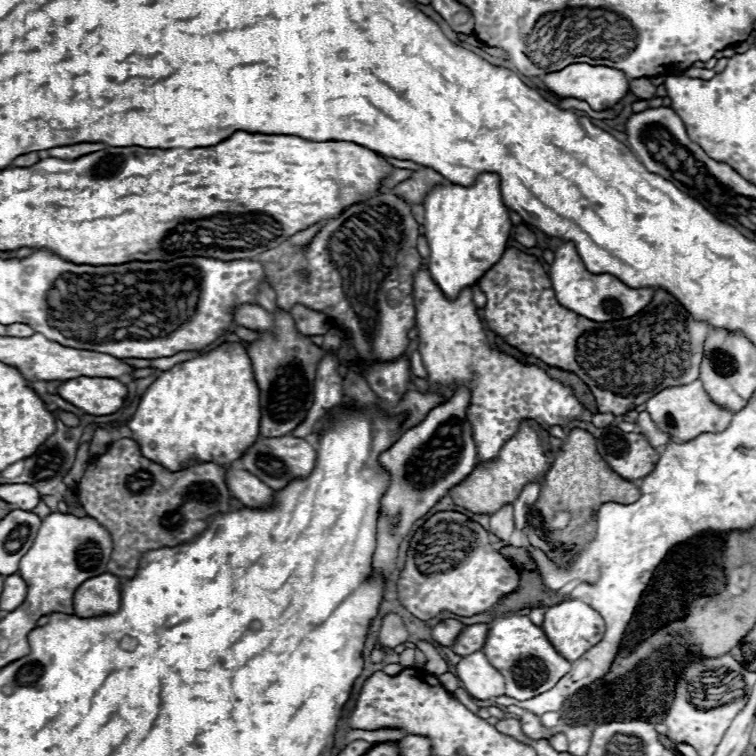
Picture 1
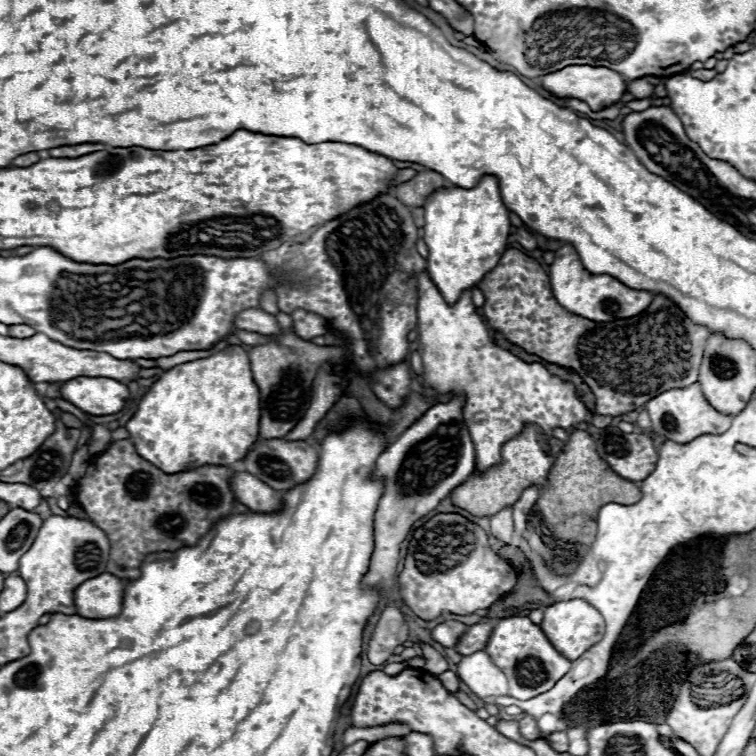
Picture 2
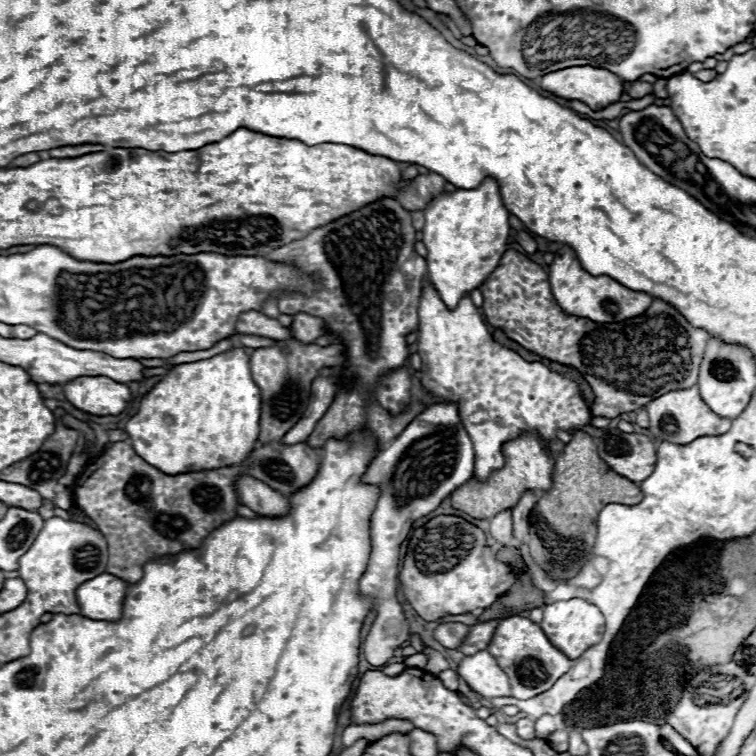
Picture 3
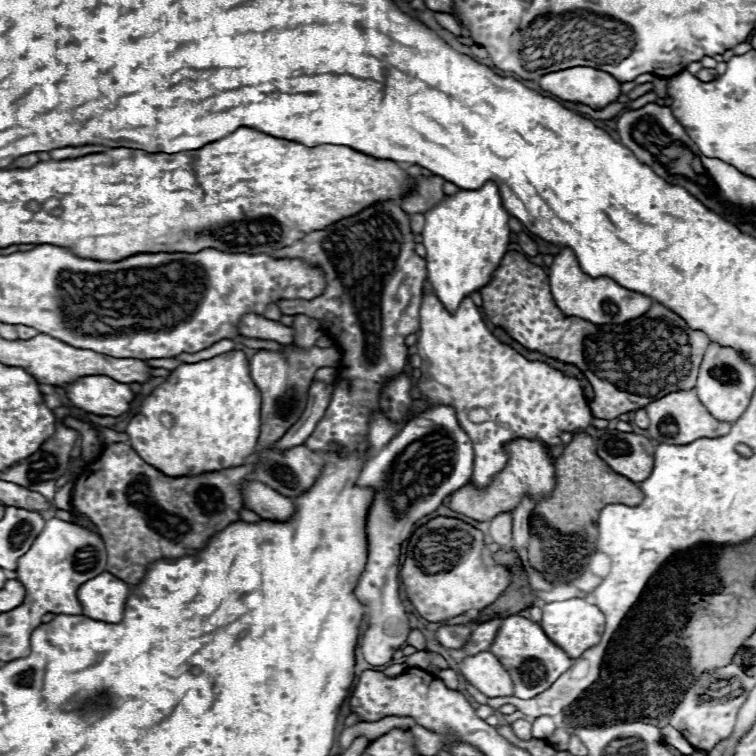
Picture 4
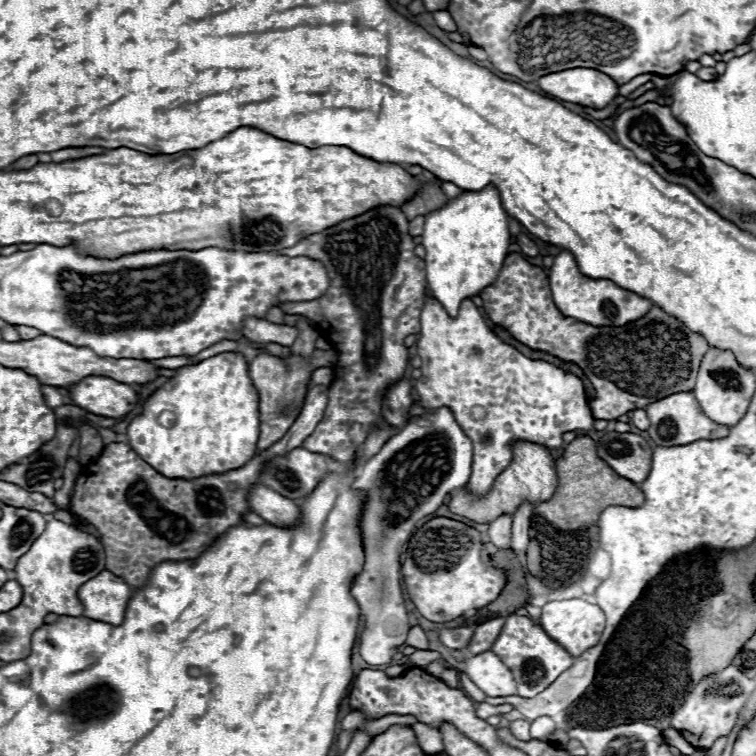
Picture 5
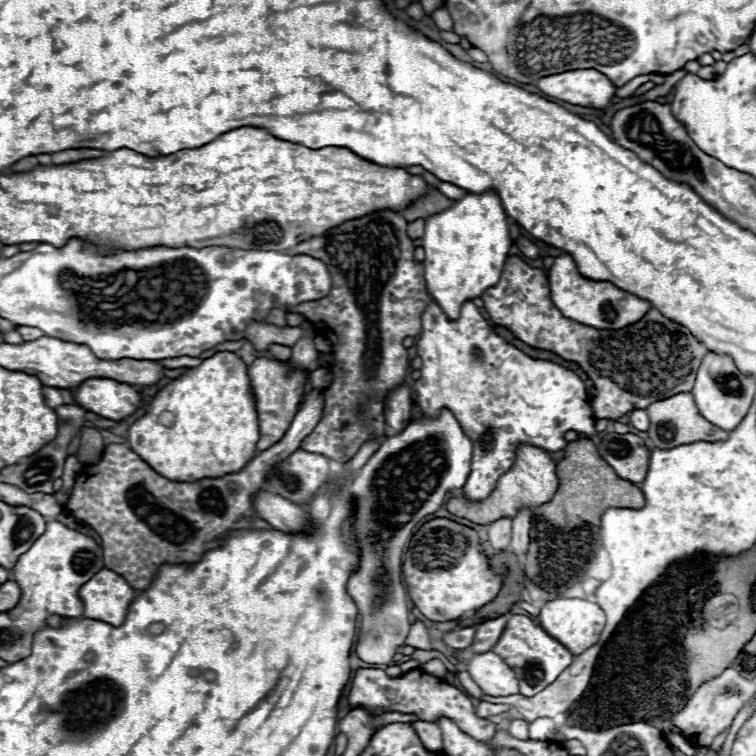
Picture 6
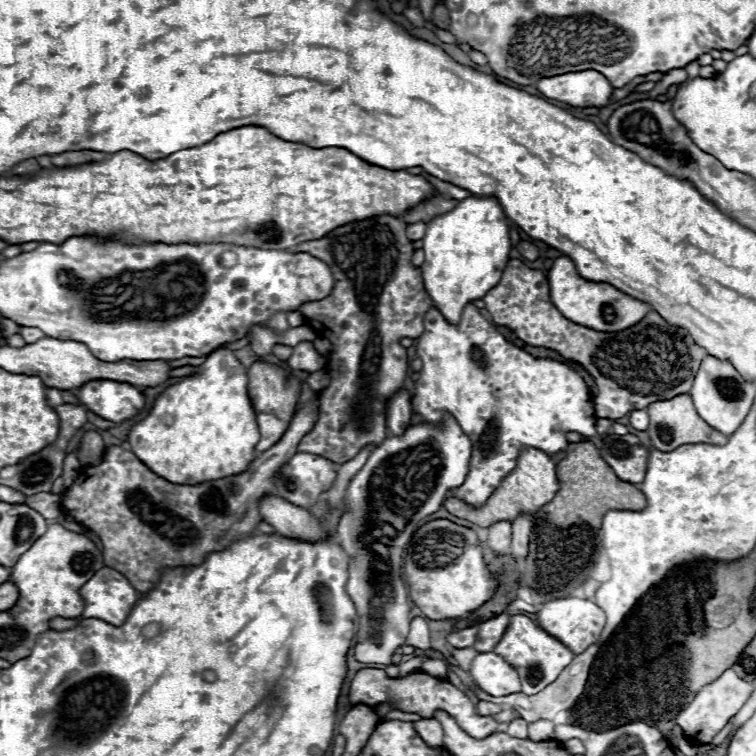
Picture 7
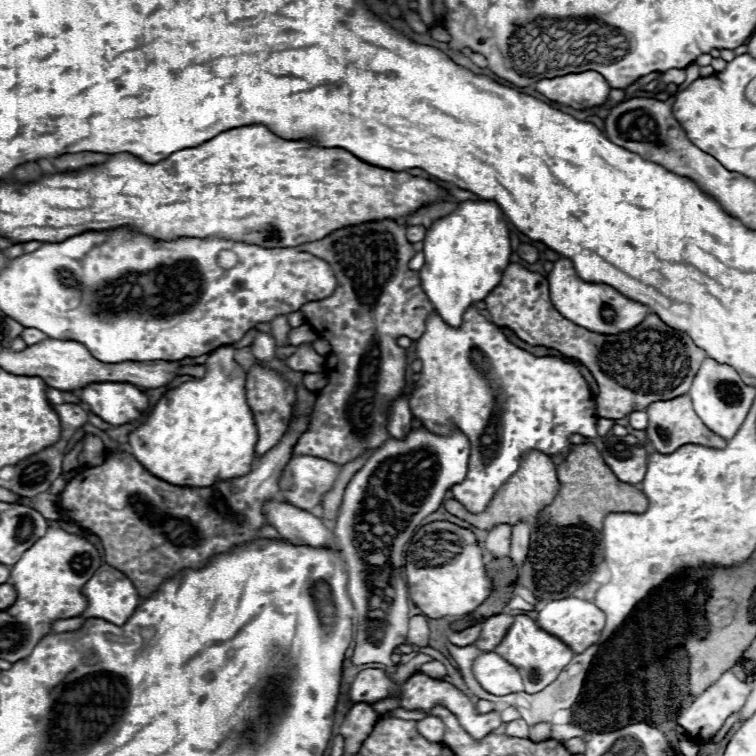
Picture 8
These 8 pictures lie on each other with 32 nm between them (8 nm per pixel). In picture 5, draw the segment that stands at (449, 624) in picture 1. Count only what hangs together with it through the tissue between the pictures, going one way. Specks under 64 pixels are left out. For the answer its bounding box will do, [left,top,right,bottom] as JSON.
[440,626,474,650]

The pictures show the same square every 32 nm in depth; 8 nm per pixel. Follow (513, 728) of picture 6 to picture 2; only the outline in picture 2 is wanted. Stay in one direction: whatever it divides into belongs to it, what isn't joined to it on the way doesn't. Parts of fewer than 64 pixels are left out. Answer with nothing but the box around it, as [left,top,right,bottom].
[518,716,538,740]

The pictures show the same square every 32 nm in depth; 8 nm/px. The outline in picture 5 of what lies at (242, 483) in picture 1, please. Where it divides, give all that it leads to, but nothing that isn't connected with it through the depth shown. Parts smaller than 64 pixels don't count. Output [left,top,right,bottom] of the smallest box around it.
[248,484,300,526]

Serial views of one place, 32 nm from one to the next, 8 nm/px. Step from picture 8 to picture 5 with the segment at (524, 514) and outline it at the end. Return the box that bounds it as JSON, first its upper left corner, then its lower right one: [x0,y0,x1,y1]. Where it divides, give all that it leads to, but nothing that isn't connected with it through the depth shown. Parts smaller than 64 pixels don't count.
[448,442,558,524]

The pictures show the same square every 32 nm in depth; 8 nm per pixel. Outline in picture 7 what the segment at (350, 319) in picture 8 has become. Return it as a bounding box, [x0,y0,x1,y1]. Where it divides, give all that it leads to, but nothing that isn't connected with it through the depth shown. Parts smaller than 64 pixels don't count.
[292,216,432,464]

